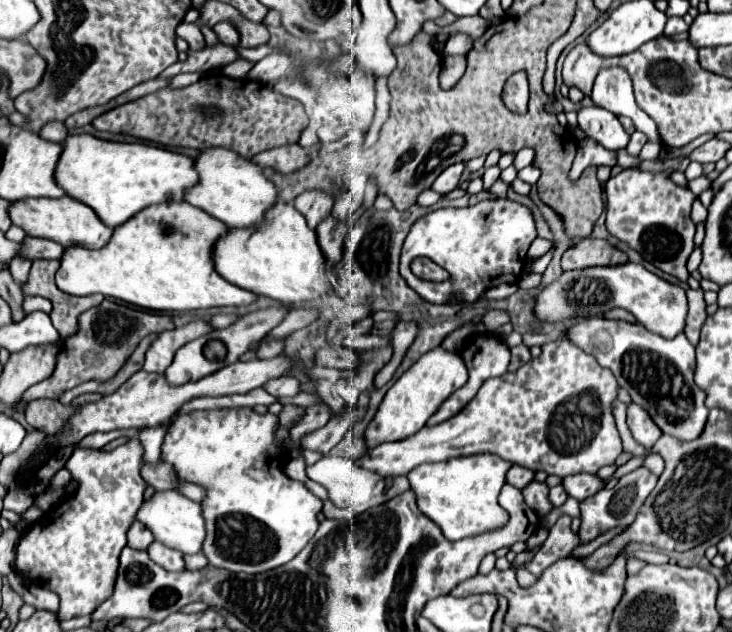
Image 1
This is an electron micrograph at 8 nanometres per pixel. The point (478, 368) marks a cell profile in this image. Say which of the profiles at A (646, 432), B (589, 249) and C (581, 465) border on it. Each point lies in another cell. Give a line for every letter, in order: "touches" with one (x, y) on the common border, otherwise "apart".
A: apart
B: apart
C: touches (469, 401)

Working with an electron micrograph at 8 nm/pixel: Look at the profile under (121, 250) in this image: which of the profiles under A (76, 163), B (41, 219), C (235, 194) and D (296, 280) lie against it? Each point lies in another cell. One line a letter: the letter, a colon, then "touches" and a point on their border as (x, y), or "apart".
A: touches (147, 207)
B: touches (90, 248)
C: touches (206, 212)
D: touches (224, 276)

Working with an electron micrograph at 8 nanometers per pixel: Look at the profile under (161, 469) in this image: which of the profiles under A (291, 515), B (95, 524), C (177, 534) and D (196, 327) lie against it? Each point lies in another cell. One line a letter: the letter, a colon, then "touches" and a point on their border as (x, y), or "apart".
A: touches (172, 468)
B: touches (142, 474)
C: touches (165, 490)
D: apart

